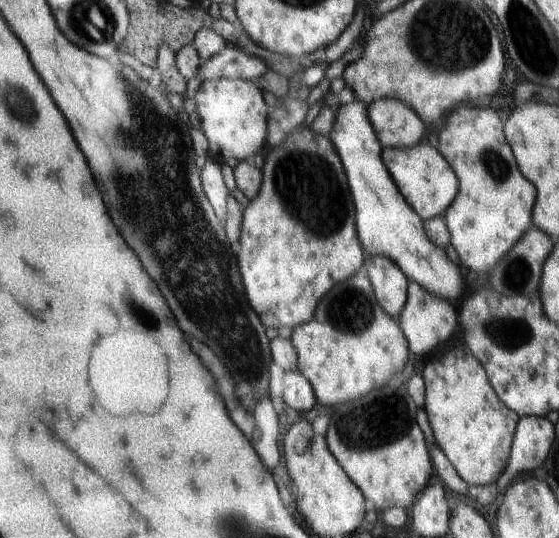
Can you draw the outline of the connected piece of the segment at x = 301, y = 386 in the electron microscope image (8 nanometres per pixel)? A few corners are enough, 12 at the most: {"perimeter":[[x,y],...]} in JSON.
{"perimeter":[[284,372],[283,400],[297,412],[316,401],[309,379]]}

